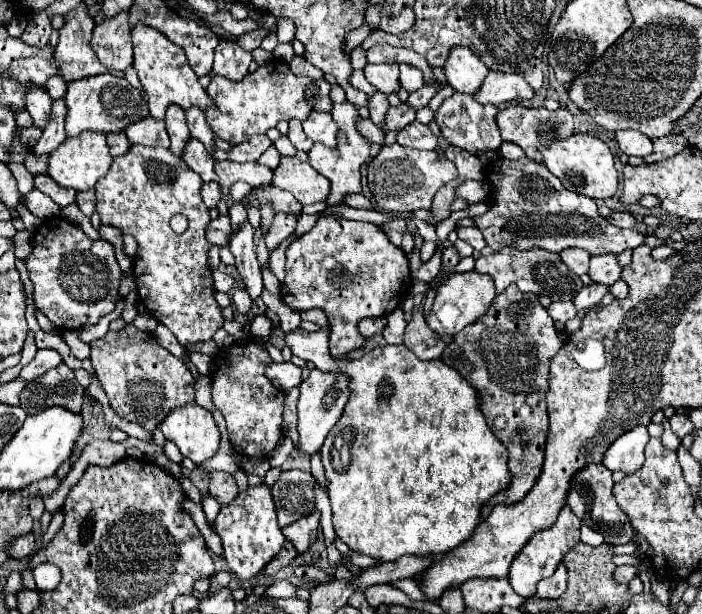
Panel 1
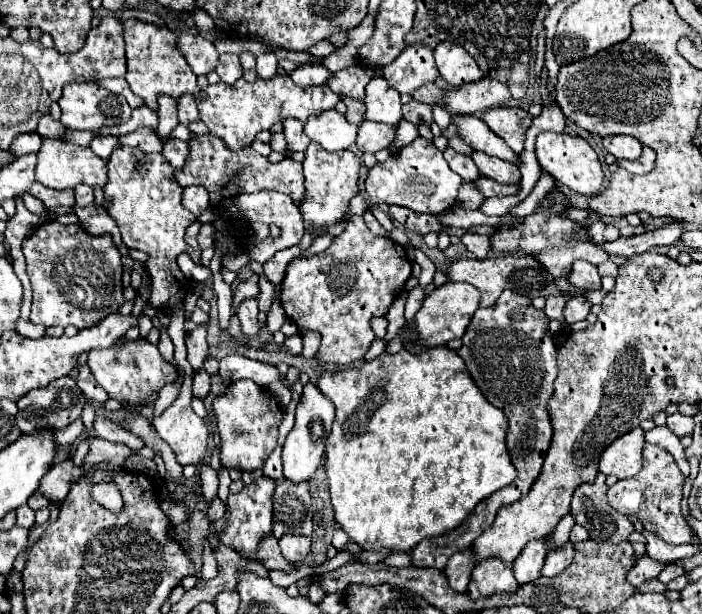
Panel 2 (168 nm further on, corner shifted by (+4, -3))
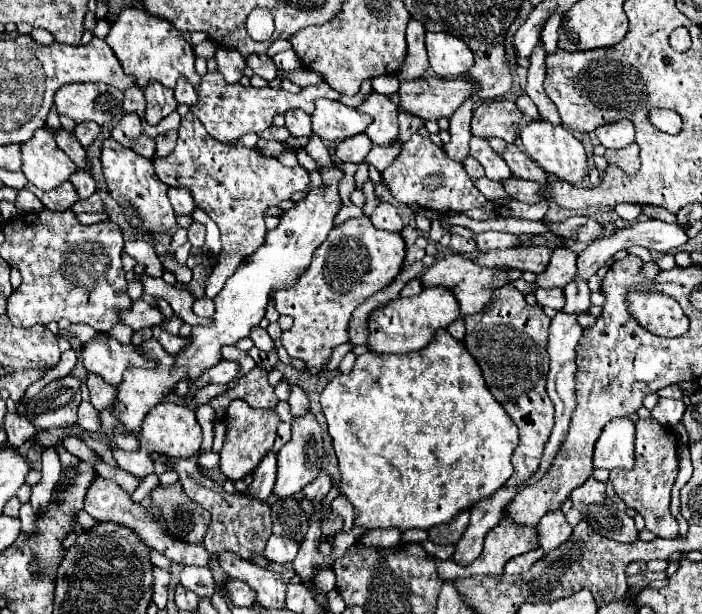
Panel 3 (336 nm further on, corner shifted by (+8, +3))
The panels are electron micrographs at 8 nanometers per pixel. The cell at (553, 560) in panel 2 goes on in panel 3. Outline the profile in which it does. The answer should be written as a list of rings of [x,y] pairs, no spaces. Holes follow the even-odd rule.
[[[561,508],[557,512],[547,512],[539,522],[539,542],[545,552],[555,550],[563,542],[567,542],[569,536],[571,536],[571,526],[565,520]]]

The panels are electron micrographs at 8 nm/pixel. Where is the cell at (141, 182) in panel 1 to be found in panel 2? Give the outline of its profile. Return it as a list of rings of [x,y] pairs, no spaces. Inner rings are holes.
[[[137,148],[113,150],[109,162],[109,180],[103,186],[105,198],[109,198],[107,214],[117,222],[123,242],[129,248],[137,248],[147,254],[143,268],[149,276],[149,298],[147,304],[157,310],[175,310],[183,306],[185,298],[193,292],[193,280],[183,276],[177,266],[177,256],[187,252],[189,246],[183,240],[185,228],[195,222],[195,216],[181,206],[183,186],[177,186],[173,178],[175,168],[165,162],[161,154],[145,154]]]

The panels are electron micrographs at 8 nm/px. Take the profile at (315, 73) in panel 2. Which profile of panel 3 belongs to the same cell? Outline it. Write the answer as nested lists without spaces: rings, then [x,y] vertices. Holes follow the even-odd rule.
[[[293,50],[279,52],[279,54],[275,54],[271,60],[273,60],[273,64],[275,64],[277,68],[289,70],[289,72],[293,72],[293,70],[299,70],[299,68],[301,68],[301,60],[297,58],[297,54],[295,54]]]

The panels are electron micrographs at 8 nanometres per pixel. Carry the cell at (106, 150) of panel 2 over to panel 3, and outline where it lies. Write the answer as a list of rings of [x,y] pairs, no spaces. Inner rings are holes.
[[[85,122],[85,124],[75,124],[75,128],[71,130],[71,134],[79,140],[79,144],[83,144],[83,148],[87,148],[99,134],[99,126],[93,122]]]

